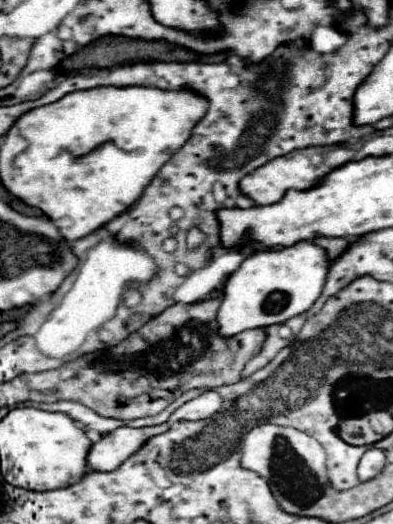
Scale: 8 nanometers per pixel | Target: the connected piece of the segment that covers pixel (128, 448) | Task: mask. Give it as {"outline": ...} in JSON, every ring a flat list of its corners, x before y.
{"outline":[[165,425,143,427,143,429,119,427,113,433,107,433,93,443,87,455,87,465,93,471,115,471,123,461,127,461,133,453,137,453,137,449,141,449,141,445,145,445,149,437,155,437,165,429,167,429]]}

